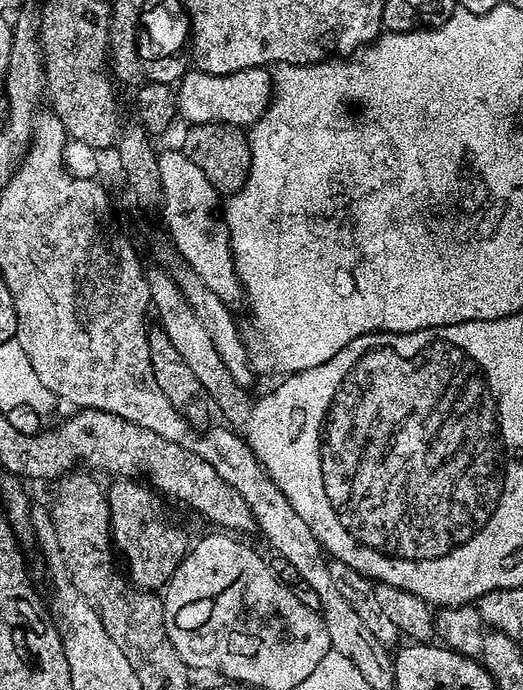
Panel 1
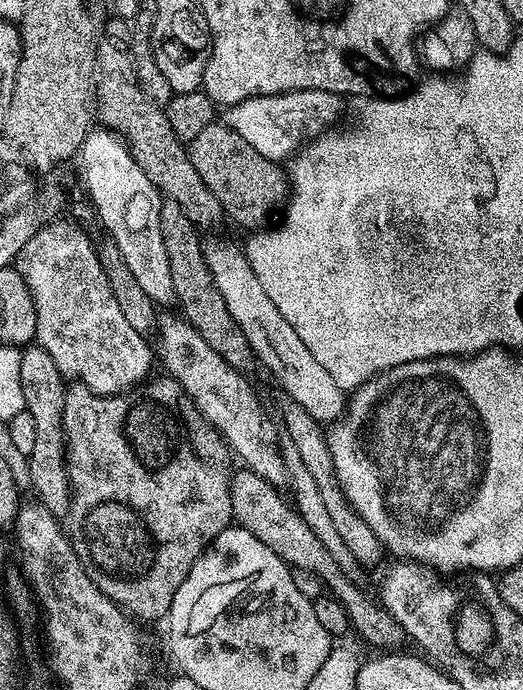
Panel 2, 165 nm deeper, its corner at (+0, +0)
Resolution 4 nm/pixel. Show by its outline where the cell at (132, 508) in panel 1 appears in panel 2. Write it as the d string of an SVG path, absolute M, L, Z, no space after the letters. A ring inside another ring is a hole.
M153 375L143 384L129 388L127 392L117 392L115 396L99 396L79 382L69 383L64 389L64 447L66 449L64 463L68 465L68 482L70 485L66 535L71 540L82 566L88 571L88 577L98 586L98 590L102 590L102 594L106 594L119 608L123 608L137 621L163 621L167 617L170 606L174 602L174 594L178 594L178 586L182 586L182 582L186 582L186 574L190 574L195 560L203 554L208 544L218 538L218 534L222 534L233 523L233 453L225 444L224 437L192 405L192 399L184 393L184 387L173 376L159 375Z

